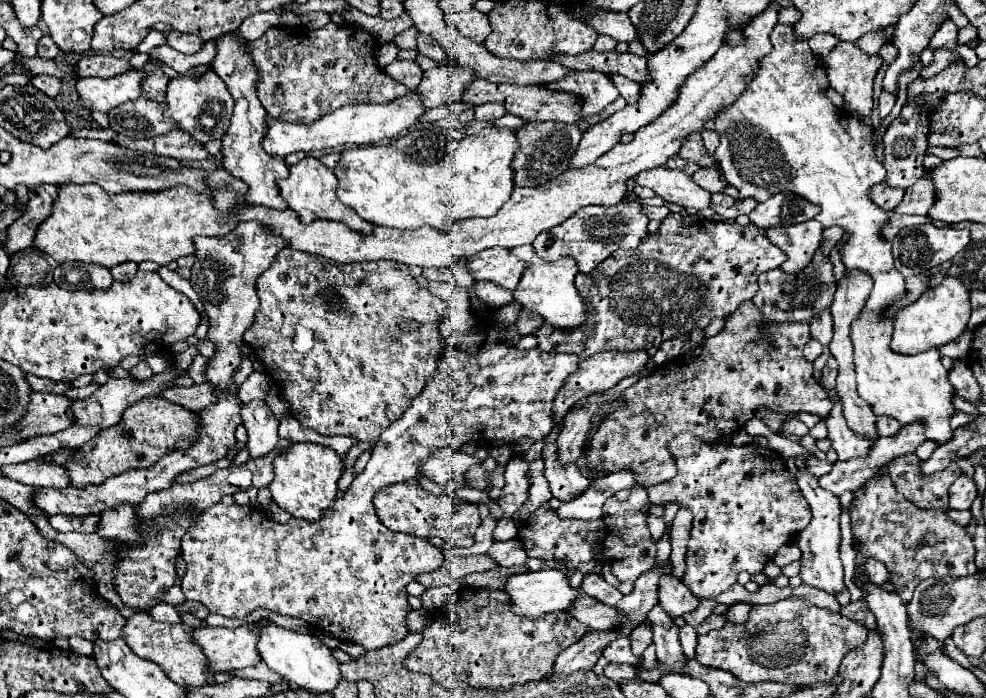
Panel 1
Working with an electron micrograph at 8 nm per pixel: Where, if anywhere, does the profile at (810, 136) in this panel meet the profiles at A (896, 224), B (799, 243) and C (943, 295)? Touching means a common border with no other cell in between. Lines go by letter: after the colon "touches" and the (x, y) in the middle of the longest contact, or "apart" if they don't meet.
A: touches (883, 227)
B: touches (820, 223)
C: touches (903, 353)

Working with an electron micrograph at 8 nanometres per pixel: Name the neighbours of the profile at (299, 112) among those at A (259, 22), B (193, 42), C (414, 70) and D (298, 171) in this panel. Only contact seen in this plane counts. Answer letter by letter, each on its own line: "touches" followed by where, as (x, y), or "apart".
A: touches (264, 32)
B: apart
C: touches (395, 79)
D: apart

